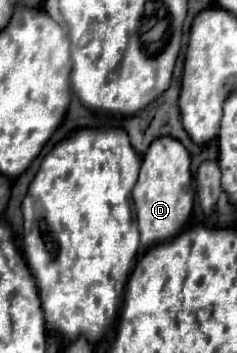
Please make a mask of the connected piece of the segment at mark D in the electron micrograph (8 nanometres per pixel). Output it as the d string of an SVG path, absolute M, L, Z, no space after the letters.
M165 136L165 138L157 138L149 146L147 154L143 156L139 180L133 188L133 200L139 216L141 244L145 248L171 240L185 228L193 210L195 190L191 176L191 158L179 140Z

